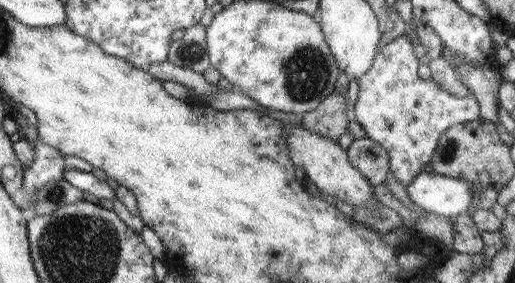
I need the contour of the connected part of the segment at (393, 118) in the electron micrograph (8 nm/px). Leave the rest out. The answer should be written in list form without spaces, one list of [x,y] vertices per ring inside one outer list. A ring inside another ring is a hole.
[[[403,34],[385,44],[372,64],[372,68],[368,70],[366,76],[362,76],[358,80],[359,93],[352,114],[352,119],[357,121],[365,130],[366,137],[378,142],[389,152],[393,178],[404,186],[413,181],[419,173],[425,170],[425,166],[430,164],[438,146],[438,140],[447,129],[480,118],[480,104],[475,95],[469,93],[467,96],[459,98],[458,95],[443,90],[431,78],[421,80],[417,76],[419,61],[417,55],[413,54],[413,44],[411,44],[408,36]]]

